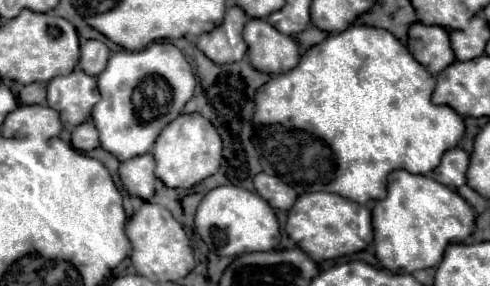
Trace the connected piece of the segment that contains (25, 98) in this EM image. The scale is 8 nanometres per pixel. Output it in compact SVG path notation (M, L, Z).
M44 82L26 84L20 90L18 98L22 104L46 104L46 84Z

